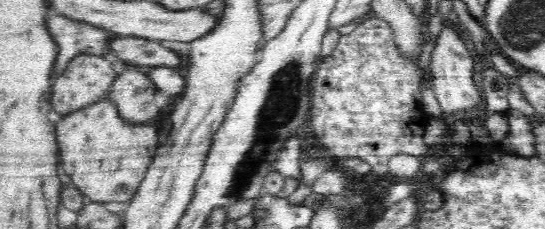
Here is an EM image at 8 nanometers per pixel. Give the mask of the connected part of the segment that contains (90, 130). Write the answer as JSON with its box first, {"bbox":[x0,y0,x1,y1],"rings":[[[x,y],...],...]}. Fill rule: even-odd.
{"bbox":[57,96,161,206],"rings":[[[107,96],[70,112],[57,122],[61,166],[71,176],[73,184],[93,203],[124,202],[127,206],[145,178],[145,170],[157,154],[161,141],[151,121],[141,124],[125,121],[119,115],[117,105]]]}

